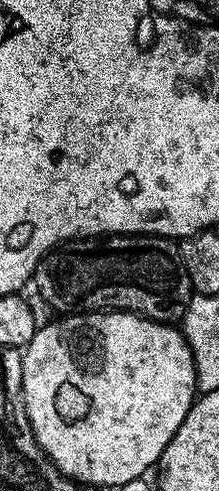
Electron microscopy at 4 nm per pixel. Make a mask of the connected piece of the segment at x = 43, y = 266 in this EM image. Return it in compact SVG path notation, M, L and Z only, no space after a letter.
M104 235L61 244L38 262L32 283L58 313L131 311L168 324L181 320L192 298L179 244L161 235Z

